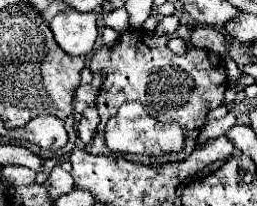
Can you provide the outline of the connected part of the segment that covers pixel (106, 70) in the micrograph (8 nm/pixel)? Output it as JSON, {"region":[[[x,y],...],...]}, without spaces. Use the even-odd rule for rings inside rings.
{"region":[[[129,31],[119,37],[119,41],[107,49],[105,45],[95,51],[91,57],[91,71],[101,71],[103,85],[97,97],[97,111],[101,123],[97,131],[103,131],[109,117],[117,113],[123,103],[139,101],[151,117],[157,121],[175,121],[185,131],[185,157],[195,149],[197,137],[205,125],[205,117],[215,107],[223,105],[225,93],[225,63],[219,55],[207,53],[205,49],[197,49],[197,53],[175,55],[169,51],[167,37],[151,37],[151,45],[147,43],[149,35],[145,31]]]}

